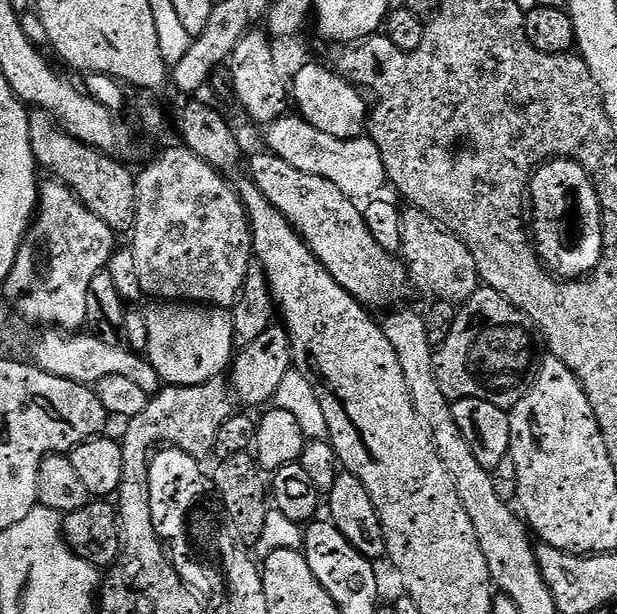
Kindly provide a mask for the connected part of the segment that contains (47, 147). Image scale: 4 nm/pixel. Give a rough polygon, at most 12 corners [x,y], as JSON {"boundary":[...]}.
{"boundary":[[28,122],[37,166],[113,231],[136,223],[136,177],[57,127]]}

